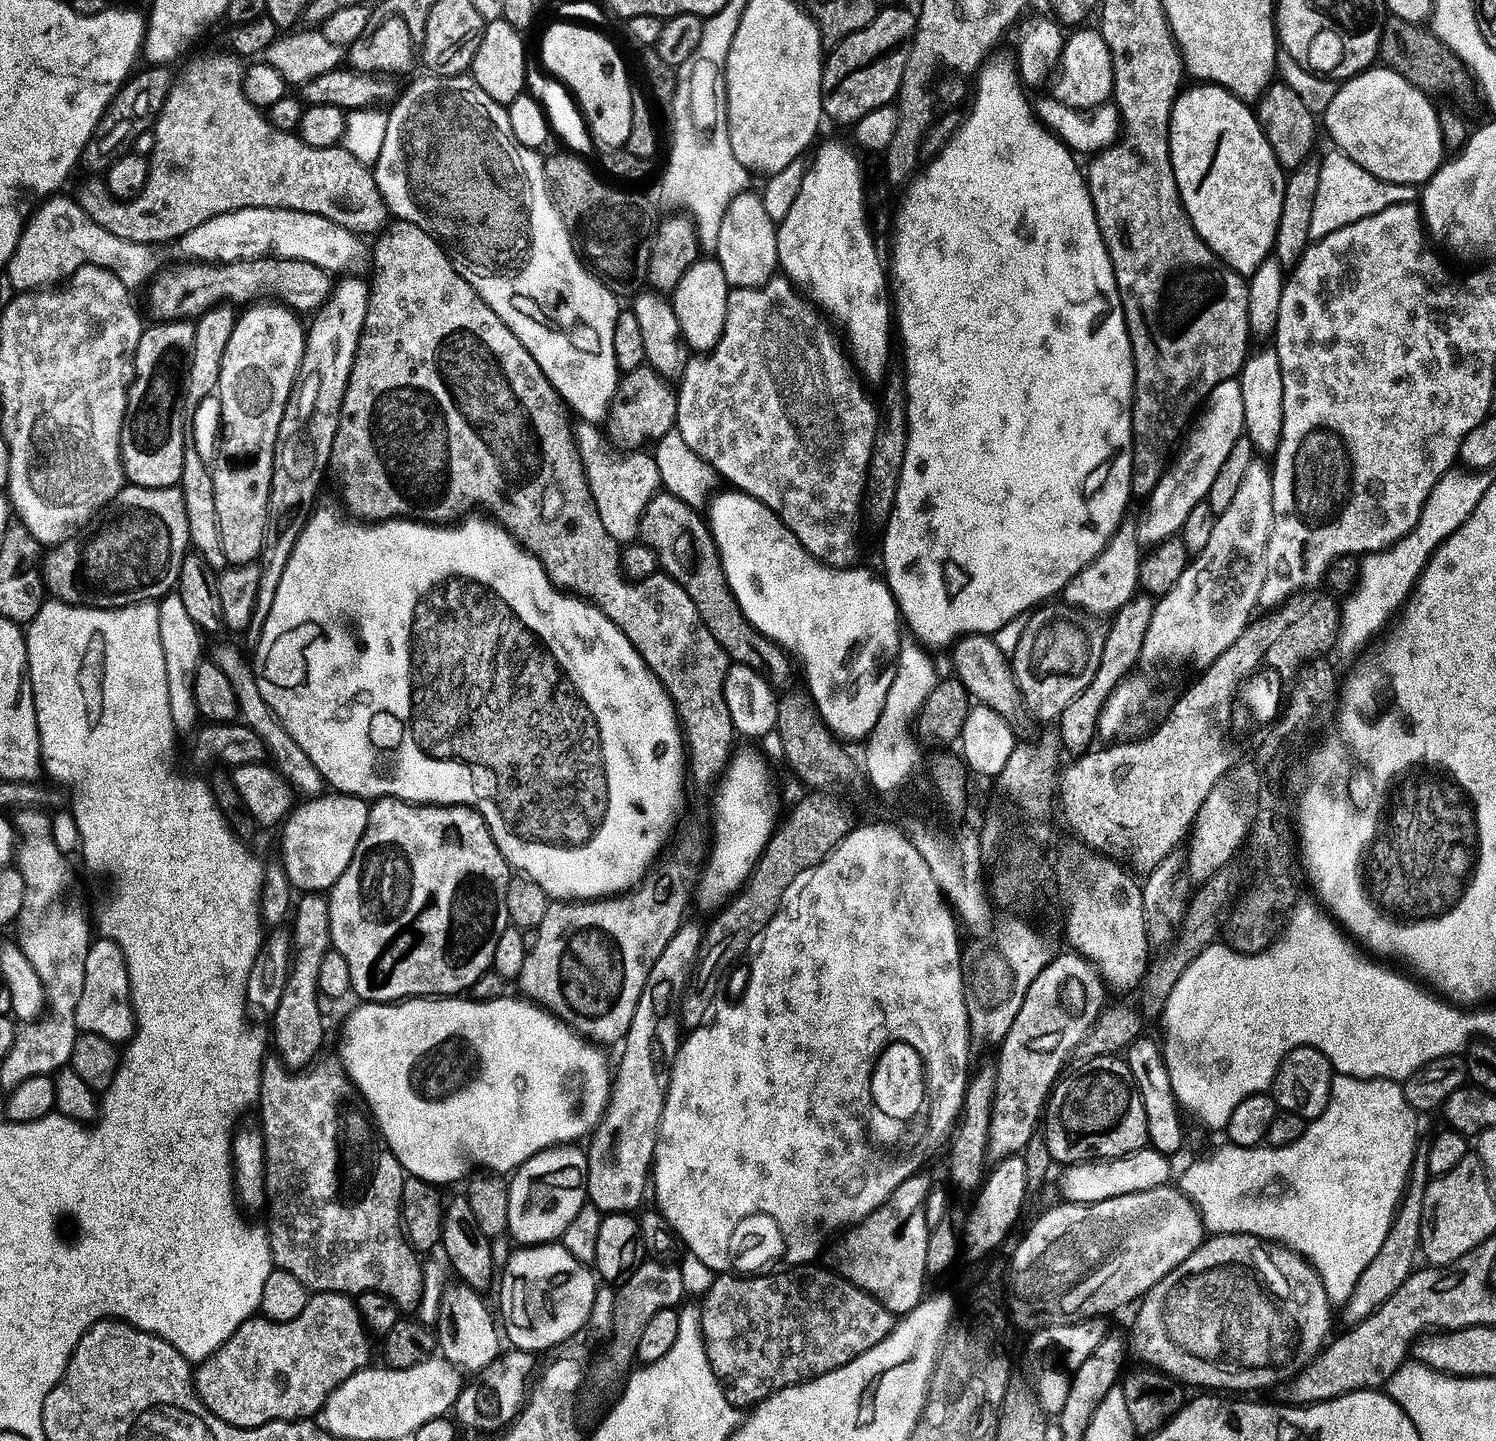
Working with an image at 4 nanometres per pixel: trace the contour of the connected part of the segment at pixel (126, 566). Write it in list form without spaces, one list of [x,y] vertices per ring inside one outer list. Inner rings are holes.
[[[126,486],[103,513],[105,528],[89,540],[69,538],[55,545],[43,557],[44,587],[62,603],[95,609],[120,609],[136,604],[159,602],[178,585],[183,562],[190,553],[190,518],[186,498],[179,487],[150,490]]]

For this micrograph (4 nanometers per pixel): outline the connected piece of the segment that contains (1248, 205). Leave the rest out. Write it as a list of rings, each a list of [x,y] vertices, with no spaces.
[[[1200,84],[1192,86],[1189,90],[1181,91],[1176,98],[1176,105],[1172,111],[1172,125],[1170,126],[1170,154],[1172,155],[1172,165],[1174,166],[1174,178],[1178,182],[1180,197],[1184,203],[1184,208],[1192,220],[1194,230],[1206,242],[1206,246],[1219,256],[1229,268],[1233,268],[1241,274],[1253,274],[1259,270],[1266,260],[1273,255],[1276,247],[1276,235],[1278,234],[1278,222],[1282,222],[1282,202],[1286,194],[1286,172],[1280,167],[1278,158],[1275,157],[1274,150],[1271,149],[1270,142],[1264,133],[1264,128],[1257,120],[1257,113],[1245,101],[1240,100],[1234,94],[1230,94],[1225,88],[1217,88],[1214,84]]]

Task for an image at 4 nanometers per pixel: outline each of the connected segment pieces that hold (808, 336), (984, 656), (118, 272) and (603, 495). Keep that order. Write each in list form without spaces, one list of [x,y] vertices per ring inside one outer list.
[[[773,278],[769,284],[763,284],[760,288],[732,288],[729,294],[729,309],[726,313],[725,333],[722,334],[721,341],[718,342],[715,351],[707,354],[696,354],[689,359],[684,375],[678,381],[678,398],[677,398],[677,422],[675,431],[679,433],[682,442],[690,451],[692,451],[703,464],[707,464],[713,473],[716,472],[725,480],[726,485],[731,486],[737,492],[745,492],[746,495],[754,497],[758,502],[762,502],[770,510],[776,512],[776,517],[788,527],[789,530],[798,538],[798,542],[802,542],[802,546],[813,556],[815,560],[821,564],[826,564],[830,568],[851,569],[857,563],[855,561],[860,556],[860,548],[856,545],[856,539],[860,536],[860,516],[866,512],[866,497],[868,495],[868,471],[870,470],[870,462],[874,454],[874,438],[876,431],[880,425],[880,410],[877,401],[872,401],[872,396],[867,392],[865,381],[858,375],[857,369],[850,363],[849,357],[846,355],[845,349],[842,347],[841,341],[836,341],[837,333],[834,331],[833,325],[822,315],[819,308],[787,278]]]
[[[965,636],[956,641],[952,654],[952,660],[956,663],[955,675],[967,688],[973,701],[1002,714],[1002,718],[1006,718],[1006,722],[1013,726],[1019,725],[1020,719],[1025,719],[1024,699],[1020,693],[1020,684],[1012,672],[1012,661],[1002,654],[1002,650],[998,650],[993,637]]]
[[[53,194],[43,201],[37,207],[40,209],[31,213],[24,231],[20,233],[20,241],[6,269],[6,274],[10,282],[14,282],[17,293],[35,292],[49,286],[63,285],[71,281],[80,269],[89,266],[104,268],[105,271],[114,273],[130,290],[137,290],[136,288],[142,287],[145,283],[144,288],[161,271],[160,260],[152,253],[155,251],[149,245],[126,242],[122,238],[109,236],[106,230],[102,230],[102,226],[98,226],[98,222],[94,222],[94,218],[90,218],[90,214],[86,214],[86,210],[82,210],[82,206],[71,195],[64,195]]]
[[[579,423],[574,435],[587,474],[588,488],[598,506],[602,524],[618,544],[627,546],[635,543],[639,537],[642,514],[663,485],[660,464],[651,453],[642,450],[623,455],[595,424]]]

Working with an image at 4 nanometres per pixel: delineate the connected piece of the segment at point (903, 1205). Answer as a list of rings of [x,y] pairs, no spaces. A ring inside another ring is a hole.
[[[917,1174],[909,1178],[906,1182],[902,1182],[902,1186],[898,1186],[898,1190],[880,1207],[879,1210],[877,1210],[877,1212],[867,1216],[861,1224],[855,1225],[851,1230],[845,1231],[842,1236],[844,1241],[836,1248],[836,1265],[834,1265],[836,1275],[841,1276],[844,1280],[850,1281],[854,1286],[858,1286],[866,1294],[870,1294],[883,1308],[890,1310],[893,1316],[897,1318],[909,1316],[909,1314],[922,1303],[926,1296],[926,1293],[924,1293],[924,1280],[927,1281],[929,1279],[929,1274],[927,1272],[927,1250],[930,1233],[928,1227],[928,1196],[933,1190],[934,1181],[932,1181],[930,1177],[924,1175],[925,1174]]]

